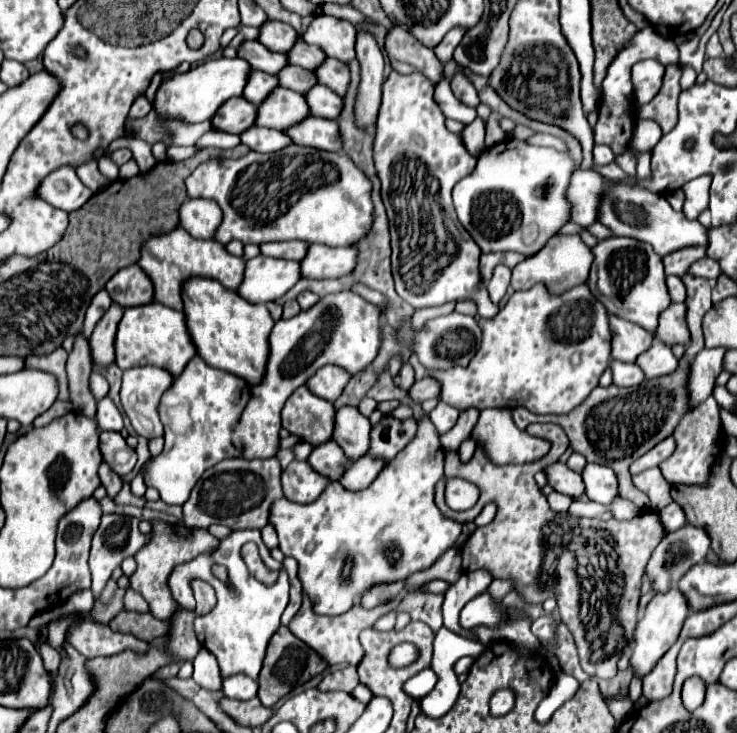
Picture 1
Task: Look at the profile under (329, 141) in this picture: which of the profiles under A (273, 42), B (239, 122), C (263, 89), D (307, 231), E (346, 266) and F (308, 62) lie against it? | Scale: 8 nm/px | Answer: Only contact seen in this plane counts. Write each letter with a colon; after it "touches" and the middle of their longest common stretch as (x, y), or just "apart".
A: apart
B: apart
C: apart
D: touches (316, 148)
E: apart
F: apart

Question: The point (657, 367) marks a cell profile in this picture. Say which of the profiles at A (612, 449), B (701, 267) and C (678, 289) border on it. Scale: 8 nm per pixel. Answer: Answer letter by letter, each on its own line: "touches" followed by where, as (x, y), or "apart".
A: touches (666, 374)
B: apart
C: apart

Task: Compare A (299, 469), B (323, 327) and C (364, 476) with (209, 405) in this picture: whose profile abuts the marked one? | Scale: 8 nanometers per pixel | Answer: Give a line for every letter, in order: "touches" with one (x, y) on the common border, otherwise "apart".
A: apart
B: touches (238, 422)
C: apart

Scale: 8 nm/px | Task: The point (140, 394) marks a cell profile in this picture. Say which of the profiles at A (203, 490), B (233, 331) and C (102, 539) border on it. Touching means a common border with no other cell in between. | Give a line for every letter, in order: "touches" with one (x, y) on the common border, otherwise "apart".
A: apart
B: apart
C: apart

